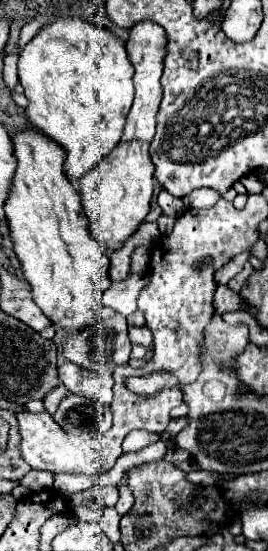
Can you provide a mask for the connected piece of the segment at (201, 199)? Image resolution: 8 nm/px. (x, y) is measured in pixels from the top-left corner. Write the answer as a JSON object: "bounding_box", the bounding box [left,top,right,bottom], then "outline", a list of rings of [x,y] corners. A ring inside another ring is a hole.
{"bounding_box":[183,189,221,207],"outline":[[[197,189],[191,195],[187,195],[183,201],[187,207],[213,207],[219,199],[221,195],[211,189]]]}

